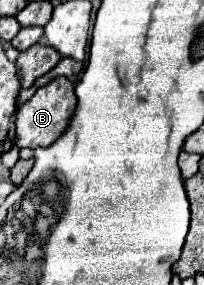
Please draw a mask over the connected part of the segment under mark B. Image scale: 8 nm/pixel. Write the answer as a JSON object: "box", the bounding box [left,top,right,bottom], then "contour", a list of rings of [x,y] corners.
{"box":[17,78,77,148],"contour":[[[55,78],[45,88],[39,88],[27,102],[17,110],[17,146],[19,148],[39,148],[51,146],[69,126],[71,116],[77,108],[77,96],[73,84],[67,78]]]}

